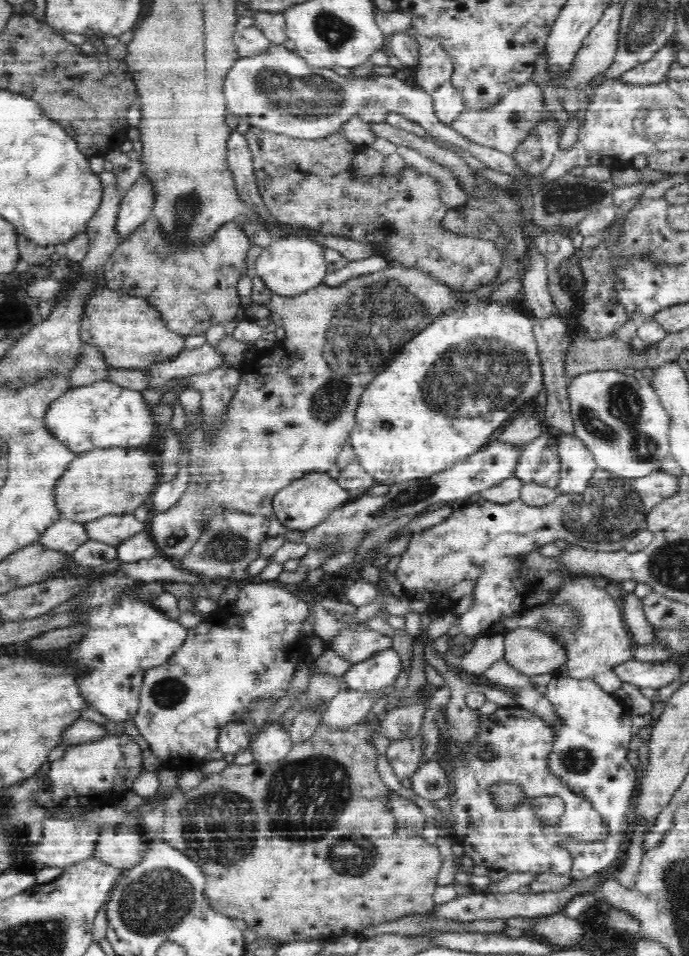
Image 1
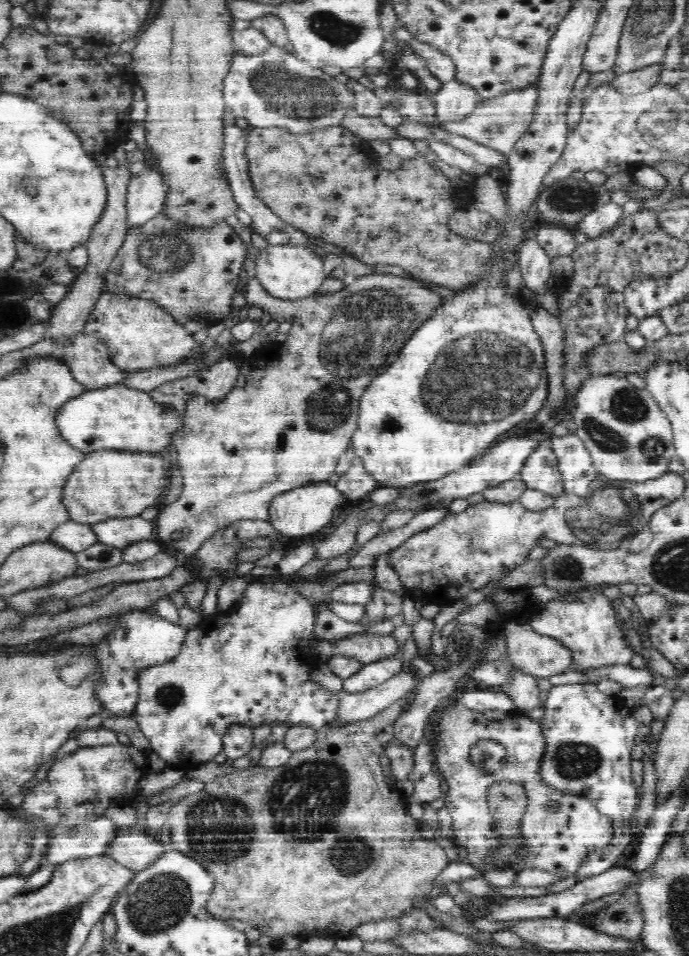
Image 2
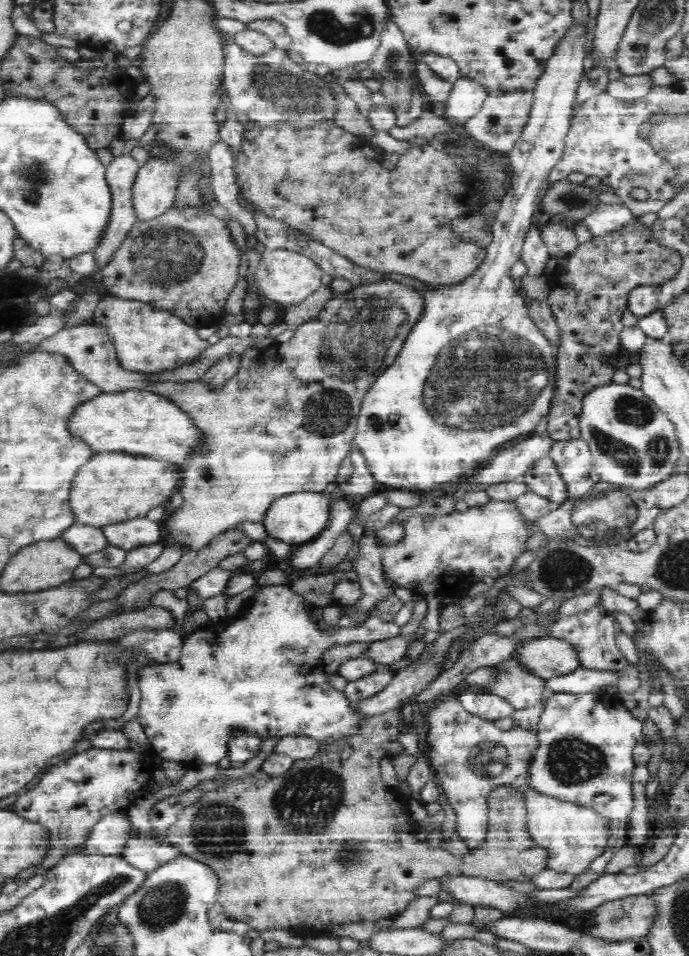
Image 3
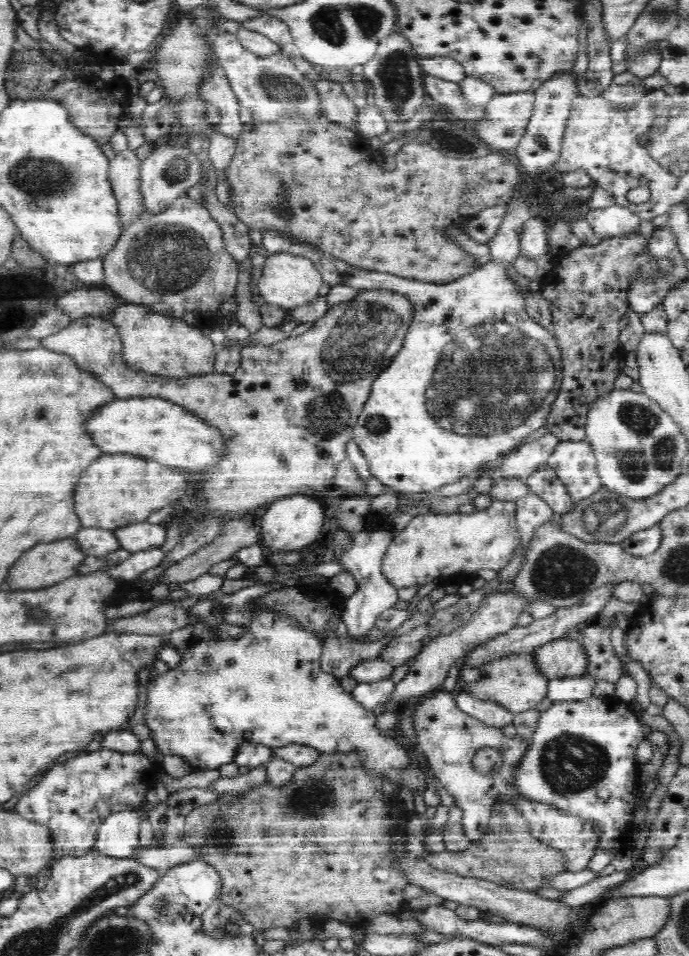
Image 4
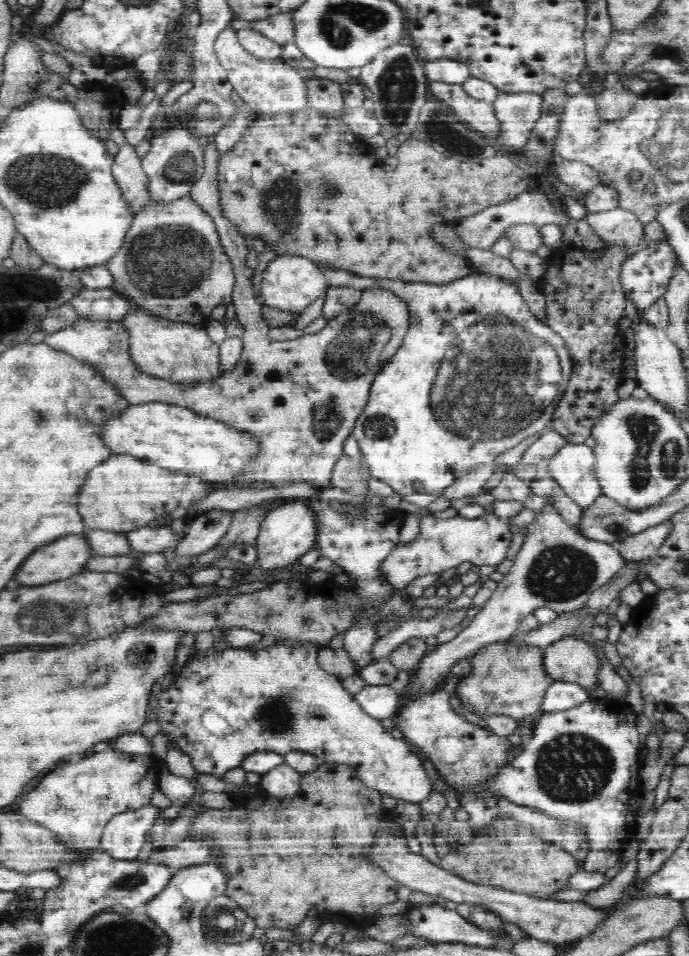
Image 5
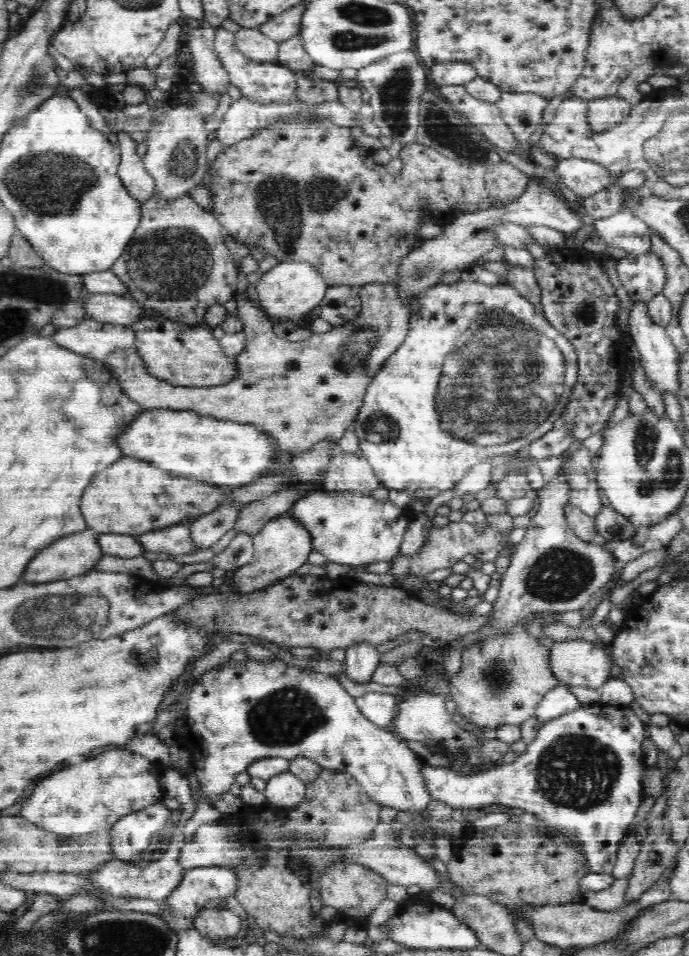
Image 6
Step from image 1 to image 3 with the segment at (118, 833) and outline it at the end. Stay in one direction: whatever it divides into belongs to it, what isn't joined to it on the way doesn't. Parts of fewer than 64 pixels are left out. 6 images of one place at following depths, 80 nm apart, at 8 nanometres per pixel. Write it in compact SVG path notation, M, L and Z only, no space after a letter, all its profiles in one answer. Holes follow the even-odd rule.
M134 836L128 841L123 852L123 857L130 861L130 864L142 870L157 871L168 861L187 856L184 849L168 842L153 841L153 839L139 839Z

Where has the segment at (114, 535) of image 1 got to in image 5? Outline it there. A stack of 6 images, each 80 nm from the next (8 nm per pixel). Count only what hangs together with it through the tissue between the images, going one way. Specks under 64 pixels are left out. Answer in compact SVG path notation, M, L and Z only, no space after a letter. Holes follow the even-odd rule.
M169 524L154 528L140 528L127 534L128 541L133 550L141 554L160 554L166 550L175 550L182 544L184 536L180 536L176 530L172 530Z

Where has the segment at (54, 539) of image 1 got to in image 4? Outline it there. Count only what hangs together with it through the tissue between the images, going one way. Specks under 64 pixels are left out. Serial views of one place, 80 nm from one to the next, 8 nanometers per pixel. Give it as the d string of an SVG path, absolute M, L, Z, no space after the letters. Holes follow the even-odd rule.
M97 527L82 529L75 538L81 542L81 548L84 549L87 556L107 557L123 549L118 534L106 529Z

